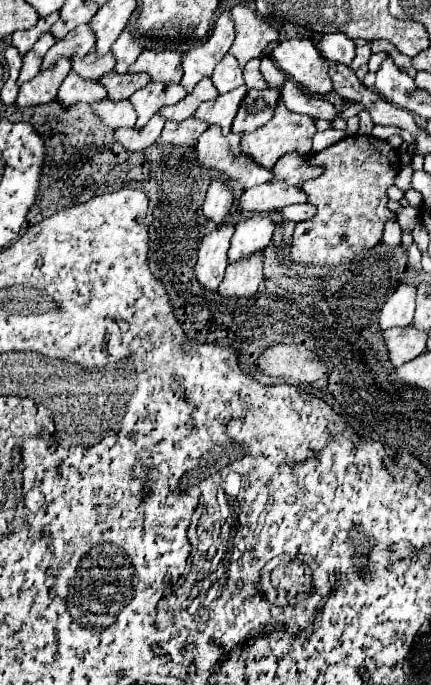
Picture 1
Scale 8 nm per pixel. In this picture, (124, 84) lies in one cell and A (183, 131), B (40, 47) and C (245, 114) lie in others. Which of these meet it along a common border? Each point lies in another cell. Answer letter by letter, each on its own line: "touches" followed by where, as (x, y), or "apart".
A: apart
B: apart
C: apart

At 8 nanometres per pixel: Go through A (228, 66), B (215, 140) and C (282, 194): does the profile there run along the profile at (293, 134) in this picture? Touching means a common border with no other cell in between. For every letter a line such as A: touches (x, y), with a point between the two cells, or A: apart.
A: apart
B: touches (250, 155)
C: apart

